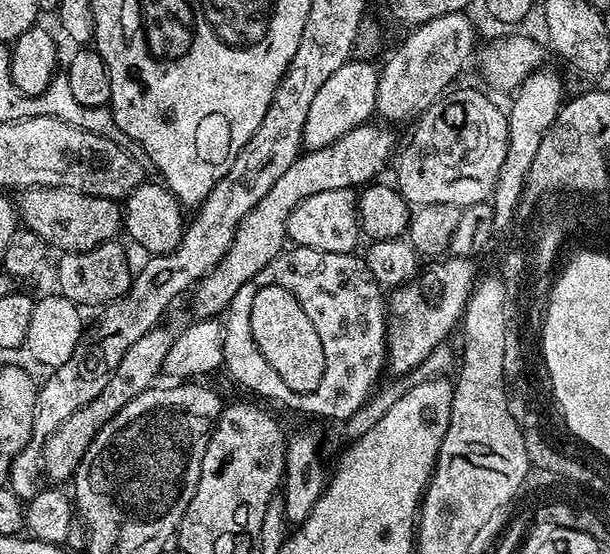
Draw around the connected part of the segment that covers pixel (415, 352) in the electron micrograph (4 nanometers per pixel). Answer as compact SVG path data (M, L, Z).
M445 256L425 264L416 275L387 294L389 370L408 373L419 370L420 364L438 346L445 344L452 328L461 324L464 309L478 284L477 262L470 257Z

